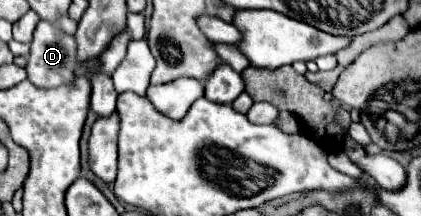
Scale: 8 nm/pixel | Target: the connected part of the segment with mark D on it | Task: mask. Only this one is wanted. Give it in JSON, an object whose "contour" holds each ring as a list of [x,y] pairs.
{"contour":[[[41,20],[35,28],[27,62],[29,82],[37,88],[57,88],[73,80],[75,42],[61,28]]]}

